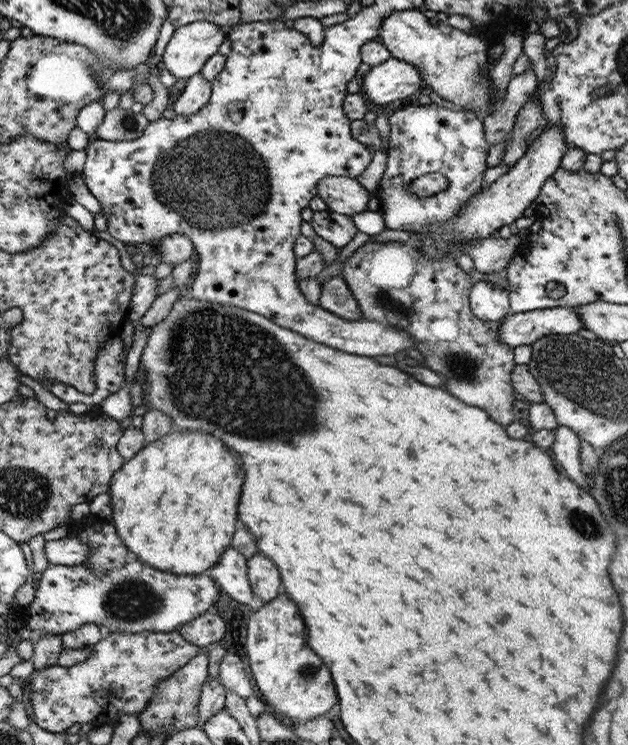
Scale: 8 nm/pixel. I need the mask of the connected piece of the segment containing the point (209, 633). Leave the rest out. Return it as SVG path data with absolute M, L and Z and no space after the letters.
M204 612L198 619L192 620L178 630L187 641L199 647L222 641L226 626L220 615Z

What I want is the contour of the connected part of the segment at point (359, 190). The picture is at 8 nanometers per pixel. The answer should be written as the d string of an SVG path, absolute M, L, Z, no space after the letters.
M328 176L316 186L317 195L328 204L328 209L338 214L354 215L368 209L372 194L368 193L357 180L346 176Z

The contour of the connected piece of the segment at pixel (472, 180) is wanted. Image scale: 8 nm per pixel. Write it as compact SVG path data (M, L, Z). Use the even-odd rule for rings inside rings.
M415 102L398 107L392 116L388 116L388 124L388 163L379 183L381 190L377 192L381 200L378 211L385 226L394 230L420 231L436 229L442 223L452 221L460 213L460 207L486 185L482 176L489 168L487 155L490 146L484 139L483 117L433 102L427 105ZM429 173L442 174L448 180L447 188L426 197L409 190L414 180Z

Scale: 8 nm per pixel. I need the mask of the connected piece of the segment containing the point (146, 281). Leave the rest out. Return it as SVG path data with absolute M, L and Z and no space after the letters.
M95 226L92 233L96 237L104 239L110 242L110 244L114 244L115 248L122 248L122 260L126 260L126 268L130 268L130 272L134 272L134 275L138 276L136 278L136 285L134 285L134 291L132 291L132 299L130 299L130 314L128 314L128 318L134 324L140 323L140 319L146 314L146 311L150 308L156 297L156 279L151 275L142 274L140 266L135 265L131 261L132 258L123 242L114 238L114 236L110 236L105 231L97 231Z

